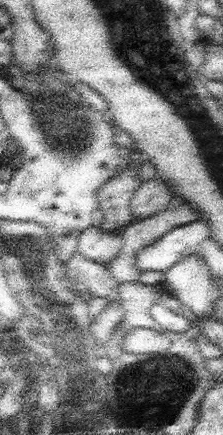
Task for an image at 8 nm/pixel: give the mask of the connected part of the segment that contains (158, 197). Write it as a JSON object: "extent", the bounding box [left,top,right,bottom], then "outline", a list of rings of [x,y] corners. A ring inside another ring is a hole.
{"extent":[130,179,175,222],"outline":[[[157,179],[142,182],[130,202],[135,222],[163,212],[175,197],[173,186],[167,186],[165,180]]]}

